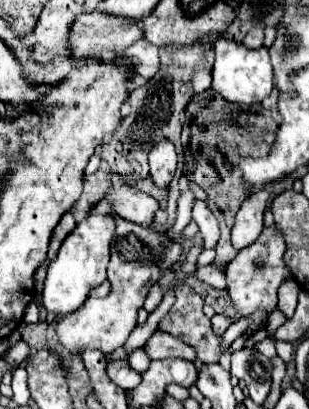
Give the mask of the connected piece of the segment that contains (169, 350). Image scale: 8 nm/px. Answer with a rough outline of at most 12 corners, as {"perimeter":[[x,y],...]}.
{"perimeter":[[161,330],[145,342],[151,360],[195,360],[195,350]]}

